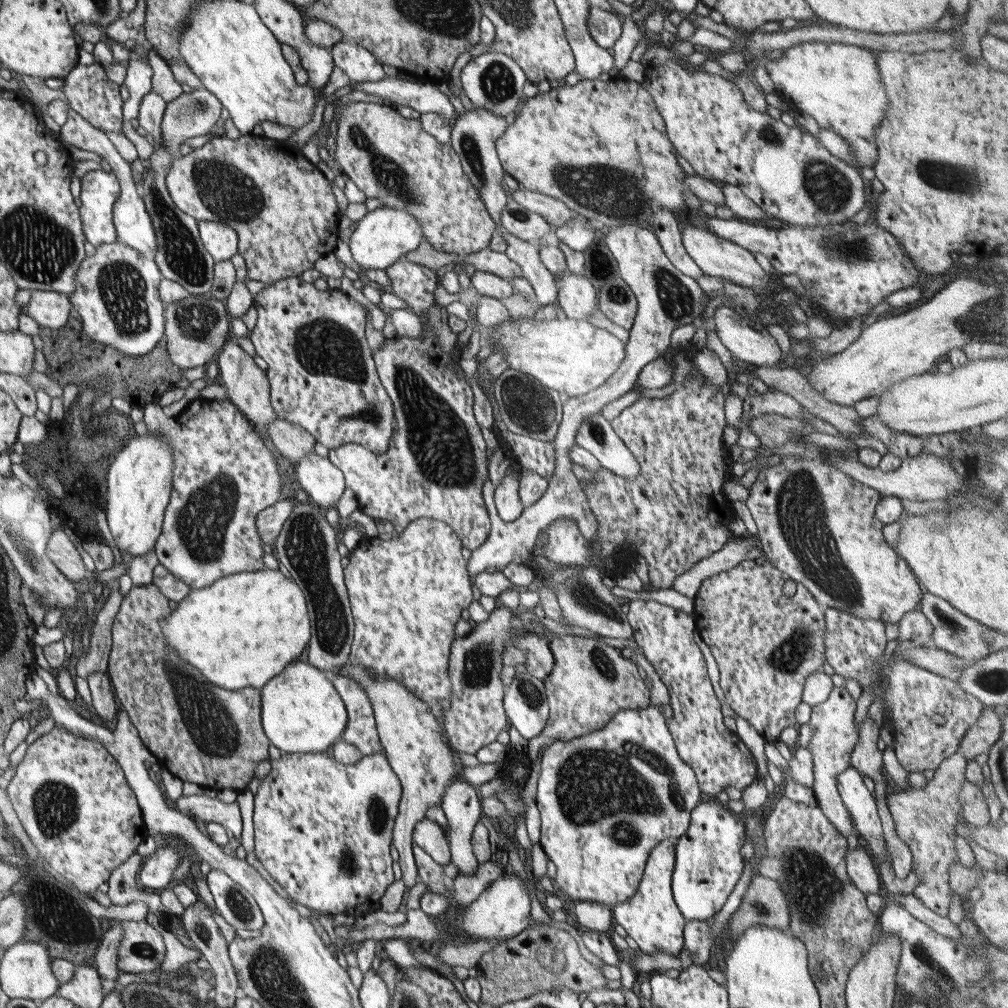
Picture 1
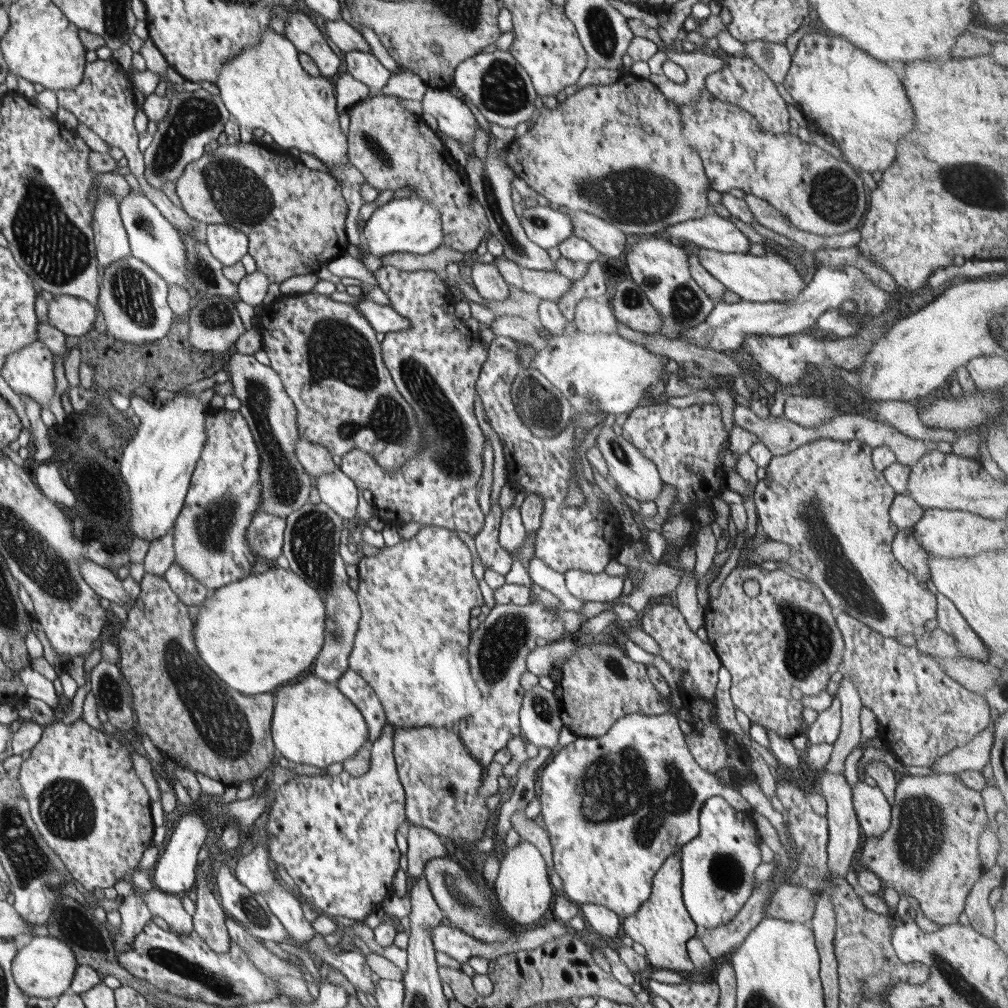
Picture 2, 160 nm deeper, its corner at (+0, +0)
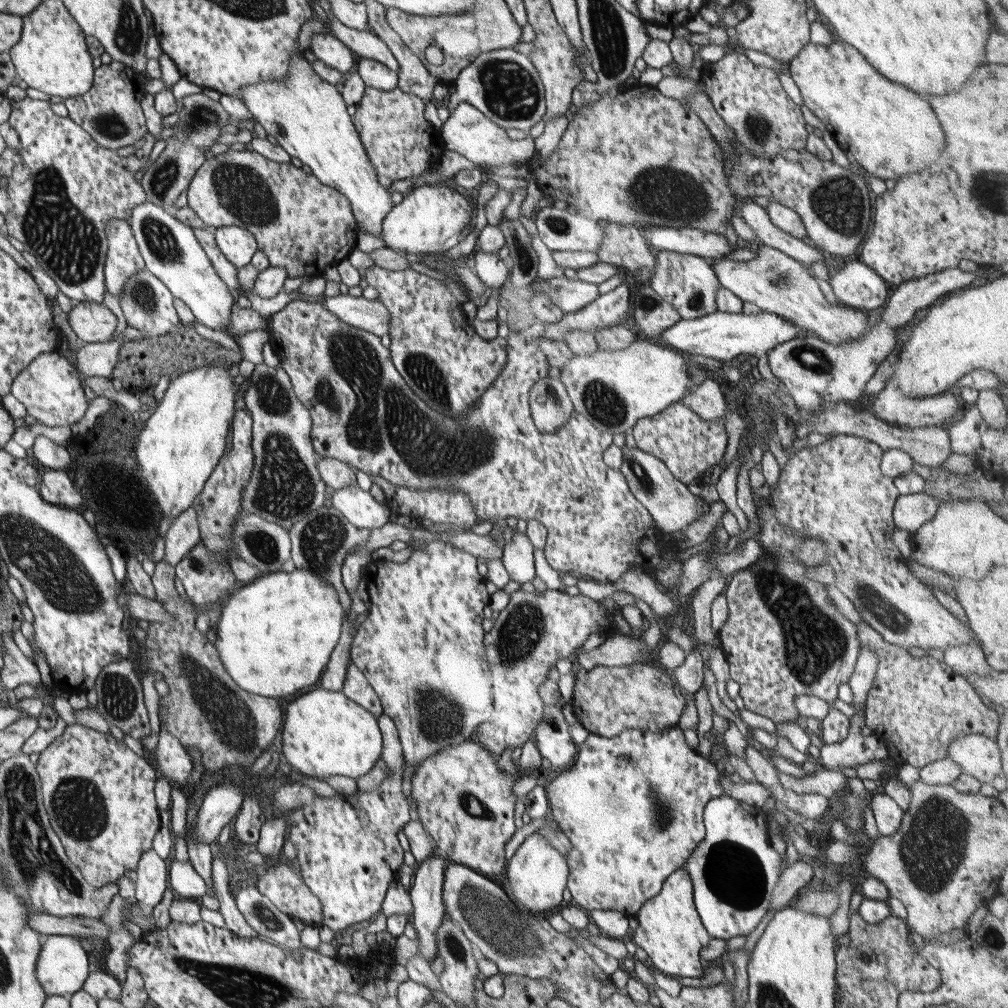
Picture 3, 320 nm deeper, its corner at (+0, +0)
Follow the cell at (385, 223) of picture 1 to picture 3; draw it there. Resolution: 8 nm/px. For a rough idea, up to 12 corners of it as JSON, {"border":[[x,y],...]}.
{"border":[[424,184],[386,215],[397,252],[454,251],[473,226],[468,198]]}

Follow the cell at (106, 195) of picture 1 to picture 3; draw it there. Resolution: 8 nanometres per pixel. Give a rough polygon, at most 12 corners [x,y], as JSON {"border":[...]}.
{"border":[[128,221],[107,223],[106,289],[121,298],[147,266]]}

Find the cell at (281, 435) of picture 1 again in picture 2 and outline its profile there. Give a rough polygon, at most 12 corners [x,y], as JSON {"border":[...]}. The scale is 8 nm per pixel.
{"border":[[299,437],[295,453],[312,478],[340,468],[326,447]]}

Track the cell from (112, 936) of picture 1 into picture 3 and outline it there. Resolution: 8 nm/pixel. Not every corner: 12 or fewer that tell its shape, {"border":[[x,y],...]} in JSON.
{"border":[[154,849],[132,873],[148,916],[168,888],[169,862]]}

